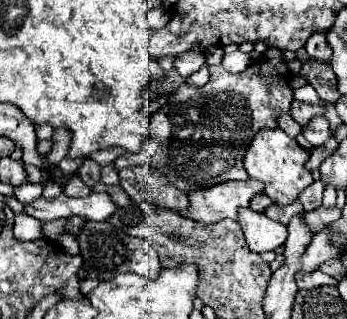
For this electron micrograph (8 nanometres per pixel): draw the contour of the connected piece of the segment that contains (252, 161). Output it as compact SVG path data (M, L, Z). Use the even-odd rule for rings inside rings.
M272 128L272 130L260 130L254 136L244 156L244 168L250 178L262 180L266 184L264 192L274 200L274 204L286 206L286 204L292 204L314 182L310 172L306 172L304 168L308 158L310 158L310 152L298 146L296 140L288 138L280 128Z

